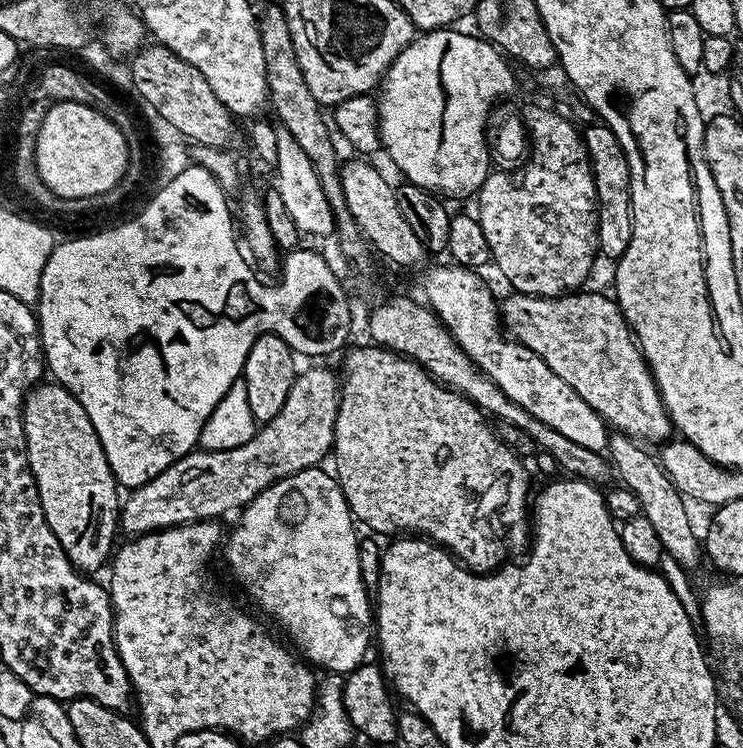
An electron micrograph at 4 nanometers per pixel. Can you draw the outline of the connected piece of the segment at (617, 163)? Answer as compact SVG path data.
M602 122L589 123L587 127L583 129L582 135L584 138L584 145L586 146L586 150L588 151L588 161L590 162L590 166L592 167L592 173L594 174L594 186L596 187L596 247L598 249L599 255L603 257L603 259L605 256L605 258L608 259L609 262L615 262L619 260L622 254L626 254L626 246L630 246L630 238L632 237L632 187L630 186L630 166L628 165L626 154L622 150L622 146L618 142L618 138Z

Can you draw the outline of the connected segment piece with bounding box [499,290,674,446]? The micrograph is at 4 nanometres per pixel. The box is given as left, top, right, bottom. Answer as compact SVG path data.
M580 290L567 296L508 294L499 305L502 327L511 339L534 350L586 406L603 418L609 429L648 446L663 445L673 435L672 419L640 345L615 299L588 291Z

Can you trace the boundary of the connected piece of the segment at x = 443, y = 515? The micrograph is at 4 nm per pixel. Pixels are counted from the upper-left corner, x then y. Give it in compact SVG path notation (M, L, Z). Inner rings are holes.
M349 347L343 353L343 356L345 355L344 376L342 372L340 401L336 411L334 438L332 439L334 457L336 456L334 475L336 481L340 483L340 489L353 517L361 525L364 523L366 527L373 528L376 532L385 532L388 538L395 537L397 534L419 534L421 537L431 540L433 544L451 552L461 564L469 569L495 570L501 567L509 559L508 552L515 550L516 544L526 543L525 545L527 545L530 540L530 492L528 496L528 476L524 473L523 466L520 465L523 463L519 459L513 458L509 448L497 438L493 425L486 419L485 413L470 403L466 397L439 384L422 365L415 364L407 356L399 356L397 352L391 352L388 348L367 347L352 349Z

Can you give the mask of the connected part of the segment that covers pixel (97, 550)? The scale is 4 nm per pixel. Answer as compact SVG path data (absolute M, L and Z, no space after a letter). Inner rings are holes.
M41 382L24 398L24 437L28 465L38 486L44 517L50 530L54 530L54 538L58 538L66 558L77 572L96 574L92 572L109 563L117 543L122 495L116 475L110 470L106 450L102 450L102 442L94 430L94 422L90 422L82 402L74 398L74 394L55 382Z

